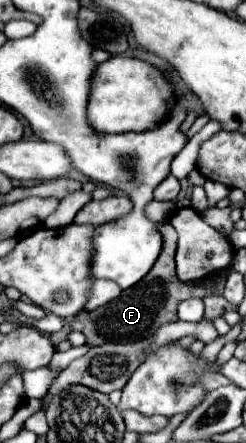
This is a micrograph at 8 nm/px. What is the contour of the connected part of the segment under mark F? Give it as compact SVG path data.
M168 220L160 222L158 228L164 234L164 248L162 248L162 254L158 256L154 268L144 276L144 280L140 280L140 284L124 290L116 300L92 310L92 312L82 310L70 320L72 330L82 332L86 336L86 346L100 346L104 342L134 342L134 340L148 338L148 336L152 336L152 332L156 332L156 328L178 320L176 308L182 300L192 298L192 296L198 296L198 298L210 296L216 292L216 282L228 278L230 268L226 268L224 272L214 276L212 282L208 282L206 286L186 286L184 282L180 282L176 276L176 266L174 266L174 254L176 254L176 242L178 242L176 230L170 226Z

